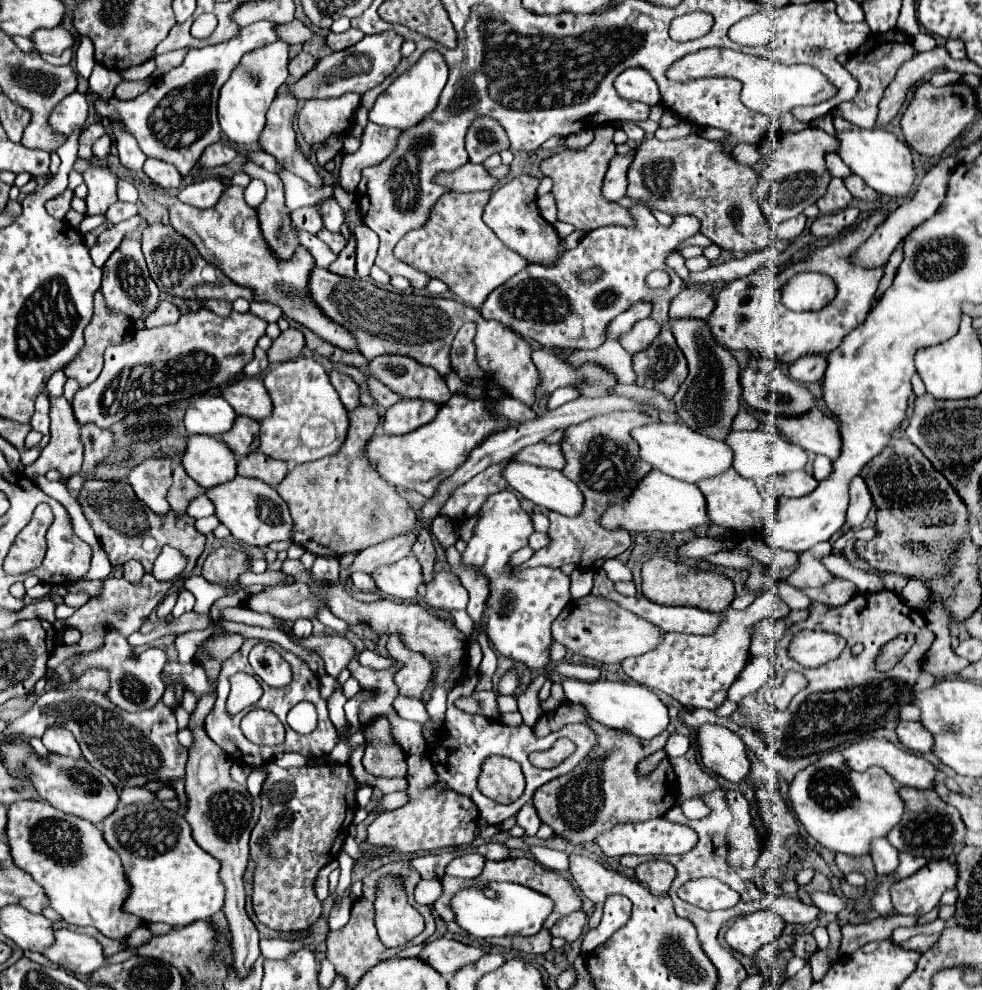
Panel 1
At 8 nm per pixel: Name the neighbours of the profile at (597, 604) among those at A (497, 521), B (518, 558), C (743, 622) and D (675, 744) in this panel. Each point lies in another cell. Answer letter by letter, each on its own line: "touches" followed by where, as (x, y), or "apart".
A: touches (555, 618)
B: apart
C: touches (646, 651)
D: apart

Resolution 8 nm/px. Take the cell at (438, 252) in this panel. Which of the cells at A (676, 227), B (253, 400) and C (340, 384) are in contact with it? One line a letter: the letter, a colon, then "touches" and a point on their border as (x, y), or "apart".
A: touches (503, 283)
B: apart
C: apart

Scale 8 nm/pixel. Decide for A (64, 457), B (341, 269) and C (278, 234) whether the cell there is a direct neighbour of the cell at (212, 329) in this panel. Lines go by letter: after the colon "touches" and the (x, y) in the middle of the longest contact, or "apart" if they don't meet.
A: touches (73, 415)
B: apart
C: apart

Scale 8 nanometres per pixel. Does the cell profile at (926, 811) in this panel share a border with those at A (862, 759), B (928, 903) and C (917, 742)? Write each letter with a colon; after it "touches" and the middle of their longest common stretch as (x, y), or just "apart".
A: touches (911, 786)
B: touches (937, 859)
C: apart

